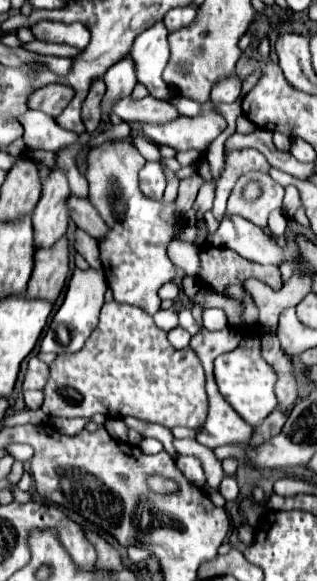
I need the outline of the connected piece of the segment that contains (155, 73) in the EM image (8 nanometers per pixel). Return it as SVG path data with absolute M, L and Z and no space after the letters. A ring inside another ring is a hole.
M156 21L150 29L138 35L138 39L132 45L130 55L136 63L138 83L146 85L150 95L168 101L168 87L162 81L162 71L168 63L168 29L164 21Z

